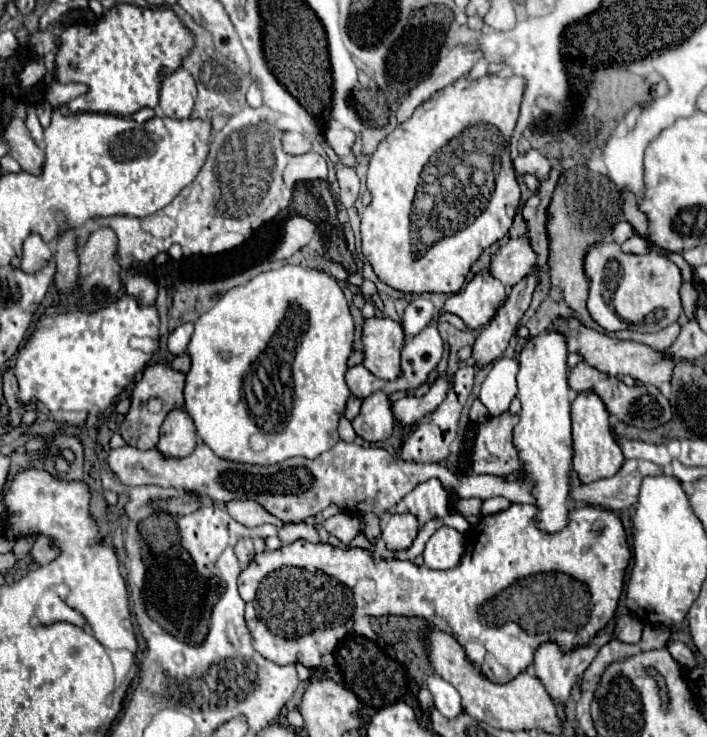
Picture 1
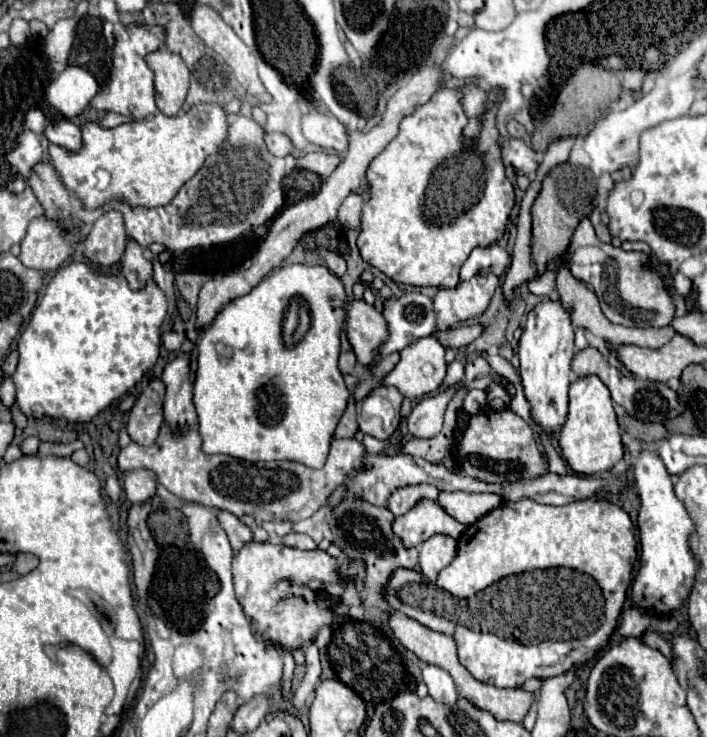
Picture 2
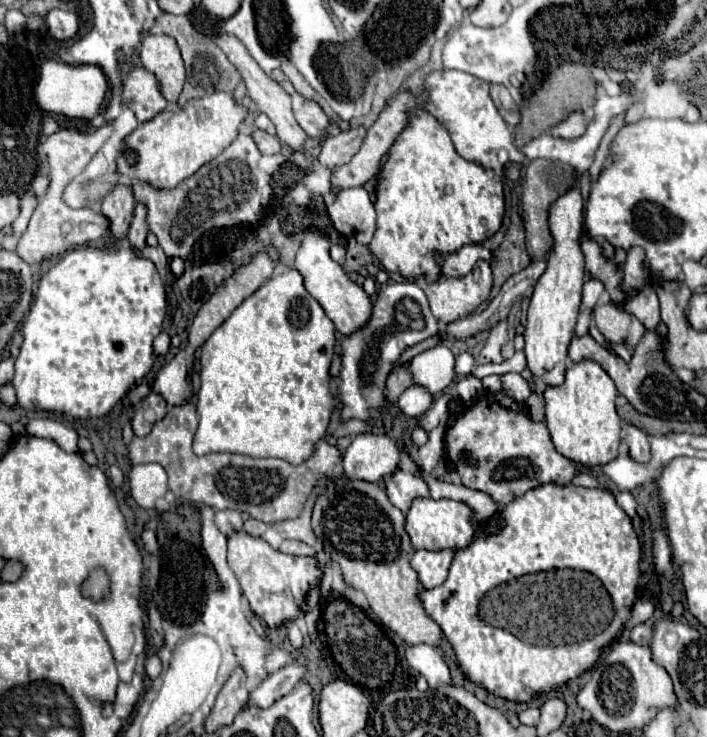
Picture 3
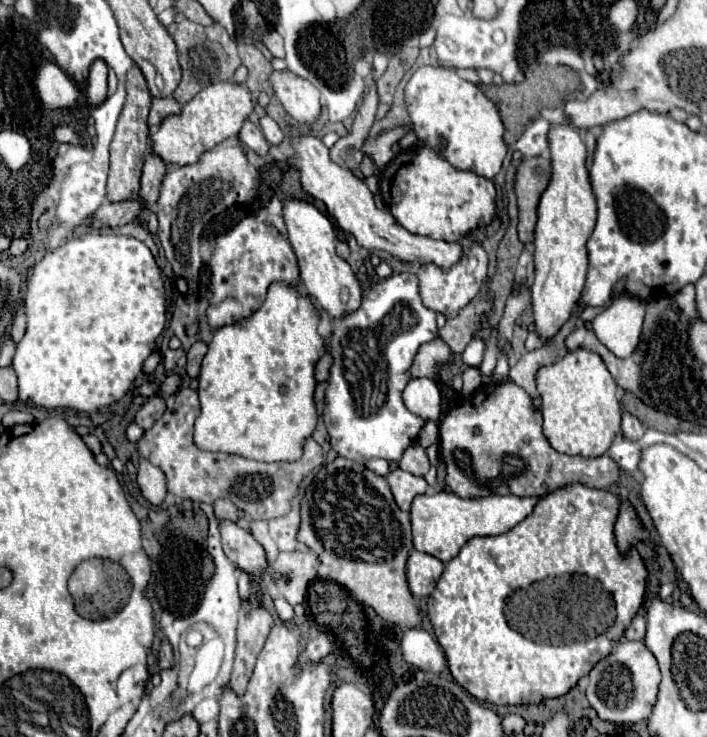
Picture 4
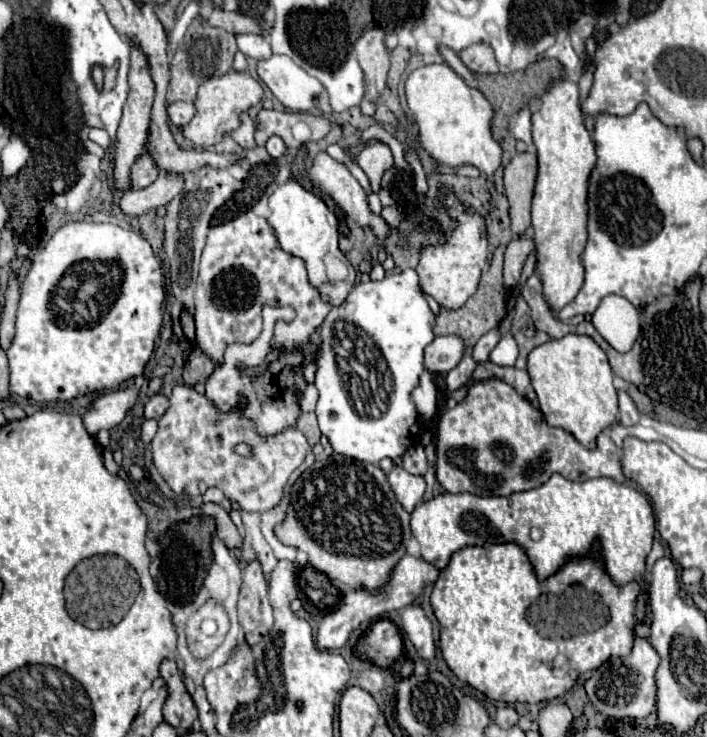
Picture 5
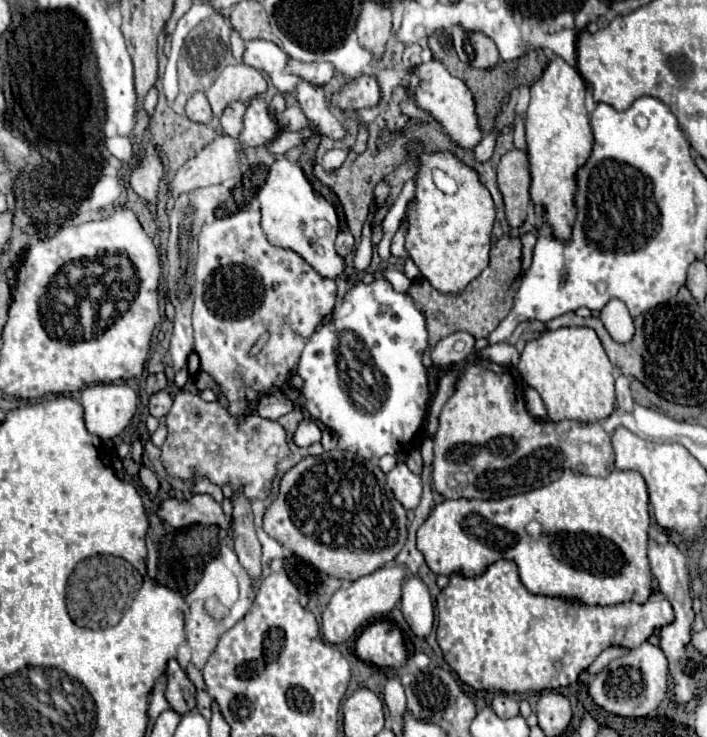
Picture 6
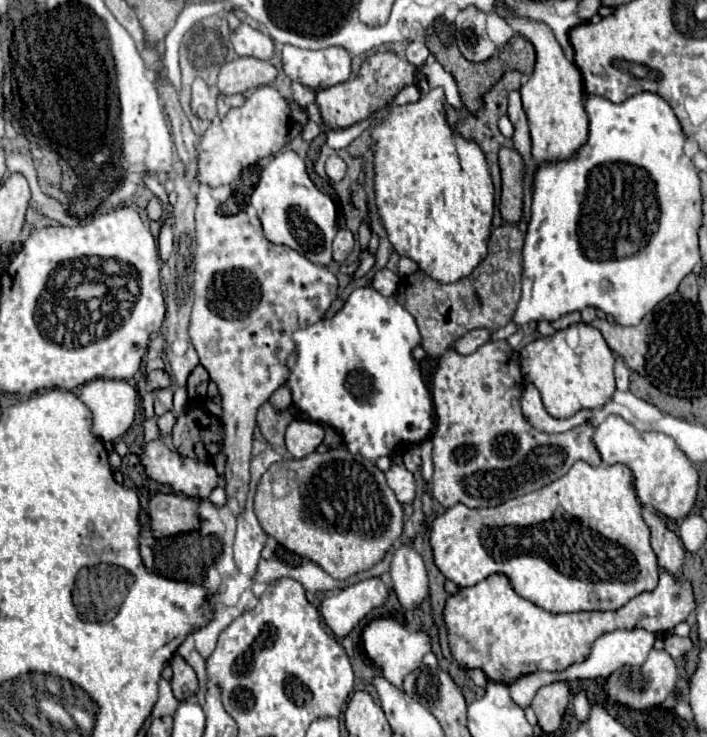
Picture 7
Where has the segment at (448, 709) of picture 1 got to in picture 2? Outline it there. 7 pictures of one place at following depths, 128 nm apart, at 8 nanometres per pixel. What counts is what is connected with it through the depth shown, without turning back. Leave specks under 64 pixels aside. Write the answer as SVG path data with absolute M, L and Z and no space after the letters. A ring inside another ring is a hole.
M422 664L422 674L424 674L424 684L428 686L428 694L436 702L448 704L448 706L456 704L458 692L456 692L452 676L446 670L432 664Z

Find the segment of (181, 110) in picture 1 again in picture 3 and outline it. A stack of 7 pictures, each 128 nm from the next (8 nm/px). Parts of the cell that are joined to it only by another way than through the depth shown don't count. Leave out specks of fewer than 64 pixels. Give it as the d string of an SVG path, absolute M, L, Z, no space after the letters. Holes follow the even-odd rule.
M144 34L140 62L148 72L156 76L162 96L166 100L178 100L186 74L176 40L170 36Z

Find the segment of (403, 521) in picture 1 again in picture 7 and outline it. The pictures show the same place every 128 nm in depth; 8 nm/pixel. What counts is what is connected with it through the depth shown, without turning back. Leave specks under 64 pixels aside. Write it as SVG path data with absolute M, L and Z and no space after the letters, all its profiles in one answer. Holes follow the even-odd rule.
M576 462L566 476L552 484L494 508L474 510L454 504L432 520L430 546L434 564L454 584L474 586L490 574L502 572L522 598L548 612L618 610L618 606L624 606L634 596L656 588L660 576L656 556L650 548L650 530L642 520L632 470L624 464L594 468Z

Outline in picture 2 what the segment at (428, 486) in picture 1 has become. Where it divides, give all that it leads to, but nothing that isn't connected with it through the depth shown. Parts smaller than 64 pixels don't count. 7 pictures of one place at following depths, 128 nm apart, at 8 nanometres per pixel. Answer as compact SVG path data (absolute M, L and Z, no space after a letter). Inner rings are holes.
M416 484L416 486L400 488L390 496L388 508L392 510L394 516L402 516L410 508L414 508L422 498L428 498L428 500L436 502L438 500L438 488L434 484Z

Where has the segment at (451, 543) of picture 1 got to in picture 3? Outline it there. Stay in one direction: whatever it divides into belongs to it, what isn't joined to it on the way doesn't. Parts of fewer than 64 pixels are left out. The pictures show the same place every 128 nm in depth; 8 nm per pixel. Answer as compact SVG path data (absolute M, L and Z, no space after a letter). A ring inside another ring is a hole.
M416 550L412 556L412 568L418 572L418 578L424 588L440 586L446 576L450 562L454 558L454 550Z

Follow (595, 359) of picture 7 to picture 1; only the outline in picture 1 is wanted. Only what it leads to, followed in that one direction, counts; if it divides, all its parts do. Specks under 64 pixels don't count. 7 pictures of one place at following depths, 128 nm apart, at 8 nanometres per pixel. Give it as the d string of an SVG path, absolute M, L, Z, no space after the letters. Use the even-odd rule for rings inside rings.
M582 392L572 402L572 440L574 440L574 472L582 484L590 484L608 476L614 476L622 464L624 456L620 446L614 442L608 424L608 412L604 402L594 392Z

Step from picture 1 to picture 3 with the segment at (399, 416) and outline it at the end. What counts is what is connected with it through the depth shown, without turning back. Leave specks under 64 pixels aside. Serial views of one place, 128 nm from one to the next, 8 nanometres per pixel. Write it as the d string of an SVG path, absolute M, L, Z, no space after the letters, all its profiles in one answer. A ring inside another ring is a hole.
M464 352L464 354L460 354L460 356L456 358L456 368L454 368L454 372L456 372L456 374L464 374L464 376L468 376L468 374L472 372L472 366L474 366L474 358L472 358L472 354Z

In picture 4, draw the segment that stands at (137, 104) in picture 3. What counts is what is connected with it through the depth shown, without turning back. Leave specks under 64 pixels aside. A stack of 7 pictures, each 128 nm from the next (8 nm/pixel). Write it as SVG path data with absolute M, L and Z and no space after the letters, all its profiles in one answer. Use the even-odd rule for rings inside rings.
M152 98L152 106L150 106L150 114L148 114L148 126L156 128L156 126L160 126L160 122L166 116L178 114L180 110L182 110L182 106L172 98Z

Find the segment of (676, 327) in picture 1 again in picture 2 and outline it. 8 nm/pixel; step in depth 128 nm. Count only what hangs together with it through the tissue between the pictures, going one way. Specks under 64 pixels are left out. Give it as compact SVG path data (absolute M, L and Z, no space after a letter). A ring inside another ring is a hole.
M560 164L556 166L544 180L542 190L532 206L532 258L538 274L544 274L548 262L554 258L566 256L568 244L572 242L572 232L580 220L588 218L592 212L592 204L596 198L596 176L582 166L576 164ZM560 262L558 274L556 274L556 292L560 296L560 302L564 304L564 308L568 308L570 320L574 328L584 328L588 332L592 332L594 336L612 342L612 344L638 344L638 346L648 346L648 348L660 348L660 344L666 344L668 340L672 340L672 336L676 336L672 326L664 326L664 328L626 328L626 326L618 326L612 324L610 320L604 318L598 298L592 292L592 288L588 288L584 282L576 280L568 268L566 262Z

